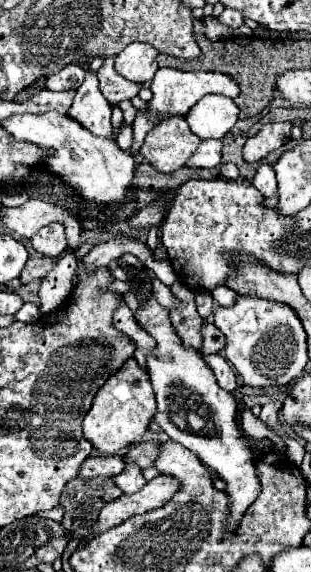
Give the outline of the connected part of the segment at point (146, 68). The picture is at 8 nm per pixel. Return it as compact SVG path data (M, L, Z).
M133 42L115 58L115 70L127 80L143 84L151 80L159 68L155 58L157 58L155 48L151 48L149 44Z

